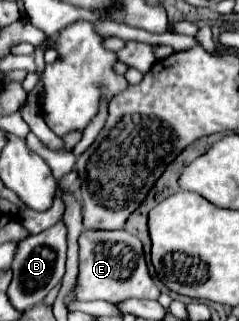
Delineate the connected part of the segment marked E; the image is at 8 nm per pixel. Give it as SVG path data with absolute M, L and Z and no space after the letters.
M84 229L78 237L78 243L80 243L80 277L76 285L76 301L104 299L108 303L118 303L128 297L158 299L160 289L150 279L144 249L136 235L124 229L114 231Z

